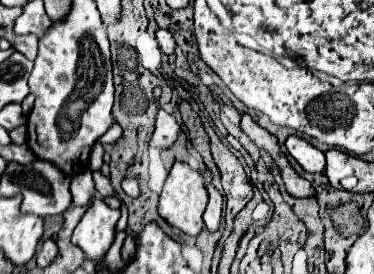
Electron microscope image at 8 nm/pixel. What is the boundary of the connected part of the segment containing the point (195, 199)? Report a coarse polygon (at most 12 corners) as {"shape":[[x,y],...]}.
{"shape":[[176,162],[158,214],[188,236],[204,228],[202,172]]}

